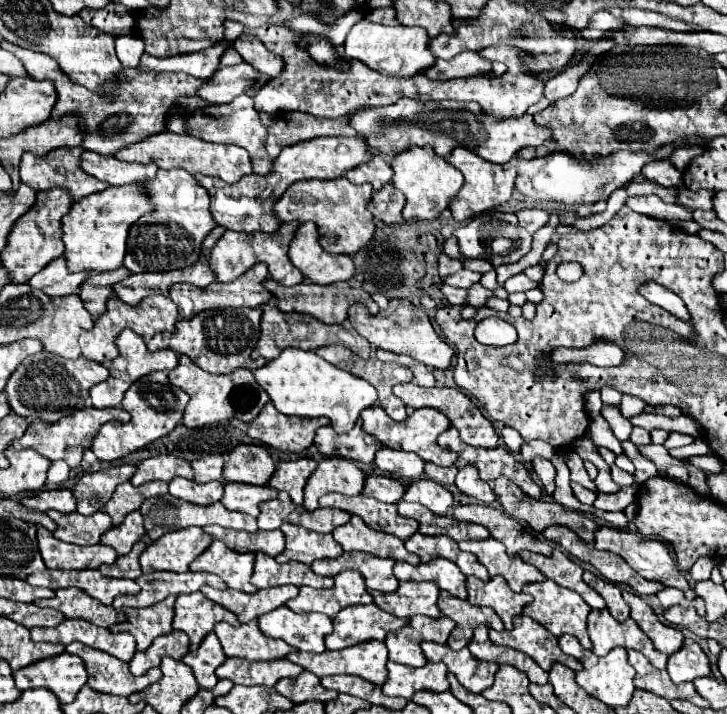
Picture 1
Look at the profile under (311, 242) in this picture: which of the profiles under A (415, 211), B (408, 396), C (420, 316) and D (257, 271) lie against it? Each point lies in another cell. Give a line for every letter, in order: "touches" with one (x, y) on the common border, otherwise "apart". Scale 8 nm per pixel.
A: apart
B: apart
C: apart
D: apart

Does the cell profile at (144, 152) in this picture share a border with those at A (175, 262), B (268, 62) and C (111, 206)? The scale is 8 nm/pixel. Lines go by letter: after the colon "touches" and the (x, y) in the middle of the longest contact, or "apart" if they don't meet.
A: touches (178, 167)
B: apart
C: apart

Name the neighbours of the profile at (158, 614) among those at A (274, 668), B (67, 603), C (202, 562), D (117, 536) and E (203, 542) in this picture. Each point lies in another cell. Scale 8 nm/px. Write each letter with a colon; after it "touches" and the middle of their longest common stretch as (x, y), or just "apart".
A: apart
B: touches (120, 621)
C: apart
D: apart
E: apart

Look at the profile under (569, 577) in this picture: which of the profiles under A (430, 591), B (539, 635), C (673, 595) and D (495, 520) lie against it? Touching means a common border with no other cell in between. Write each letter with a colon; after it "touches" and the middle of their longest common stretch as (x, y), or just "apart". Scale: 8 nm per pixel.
A: apart
B: apart
C: apart
D: touches (537, 552)

